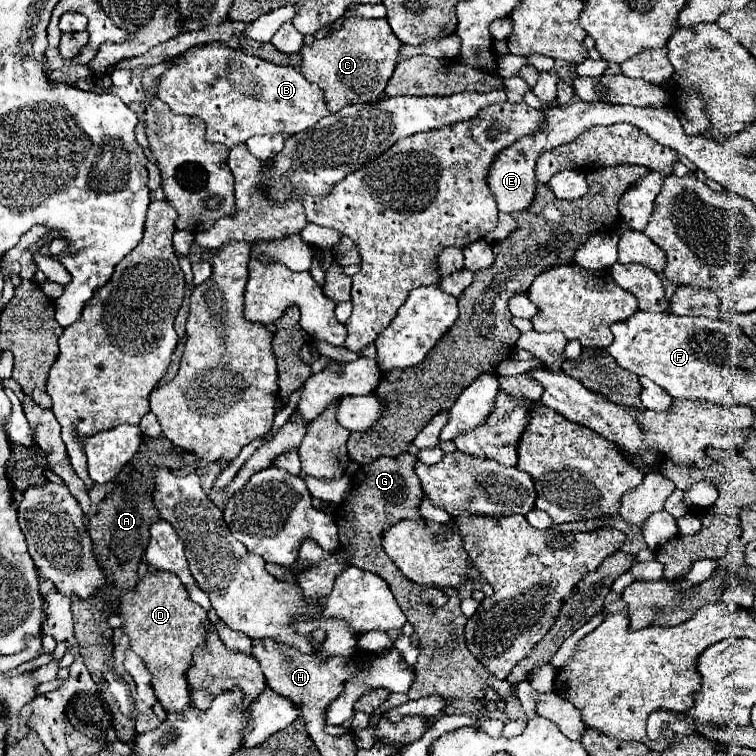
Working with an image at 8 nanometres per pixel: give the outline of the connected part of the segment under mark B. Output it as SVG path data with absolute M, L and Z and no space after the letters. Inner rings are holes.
M220 42L188 50L182 58L184 60L176 62L160 76L158 98L176 114L202 118L210 142L232 148L256 134L290 136L314 126L320 118L330 114L324 92L292 66L264 62L258 56L248 56Z

